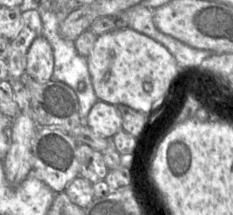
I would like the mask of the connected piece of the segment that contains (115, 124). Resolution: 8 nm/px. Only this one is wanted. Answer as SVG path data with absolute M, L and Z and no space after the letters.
M100 100L91 108L86 118L86 125L106 139L112 139L123 130L122 116L117 106Z

